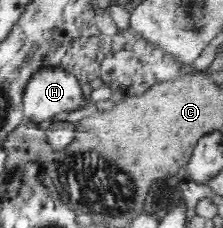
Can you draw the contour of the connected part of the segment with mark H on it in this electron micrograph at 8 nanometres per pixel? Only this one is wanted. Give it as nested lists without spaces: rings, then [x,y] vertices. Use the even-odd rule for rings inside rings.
[[[44,67],[44,71],[36,73],[27,86],[23,98],[23,113],[28,121],[40,124],[52,121],[57,114],[84,112],[89,107],[88,99],[82,93],[82,84],[75,76],[66,73],[62,68]]]

